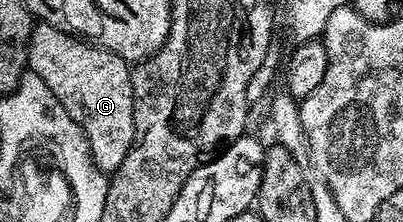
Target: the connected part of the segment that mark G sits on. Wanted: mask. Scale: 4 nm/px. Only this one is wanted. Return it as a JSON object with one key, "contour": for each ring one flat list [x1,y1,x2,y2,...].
{"contour":[[36,24,27,44,27,69,45,79,45,87,69,111,69,115,87,136,91,158,108,175,129,155,133,143,133,87,131,69,115,53,66,33,52,25]]}

